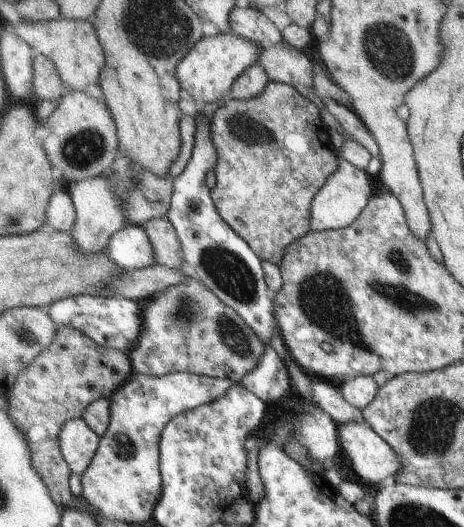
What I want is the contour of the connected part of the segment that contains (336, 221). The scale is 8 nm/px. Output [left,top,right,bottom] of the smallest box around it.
[310,157,371,231]

